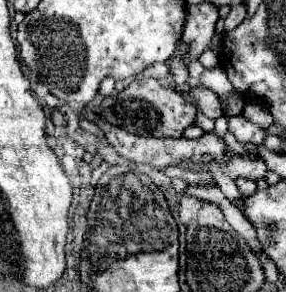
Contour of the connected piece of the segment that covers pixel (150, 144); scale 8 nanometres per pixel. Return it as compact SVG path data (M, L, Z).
M88 113L88 119L94 121L106 135L108 143L118 151L118 155L130 159L130 161L136 161L136 163L148 163L156 169L164 169L168 165L176 165L180 161L186 161L186 159L194 159L194 161L220 161L220 163L226 163L226 157L224 157L224 141L218 139L214 133L204 133L200 139L158 139L158 137L140 137L140 135L132 135L132 133L126 133L124 129L116 129L100 119L96 119L94 113Z

